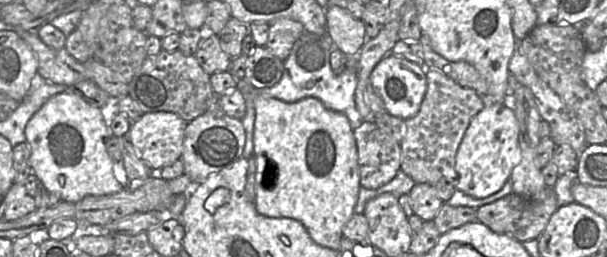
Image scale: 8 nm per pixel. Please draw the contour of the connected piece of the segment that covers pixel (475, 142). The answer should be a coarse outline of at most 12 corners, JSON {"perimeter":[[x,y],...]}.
{"perimeter":[[488,102],[466,129],[455,188],[498,192],[519,156],[508,102]]}

